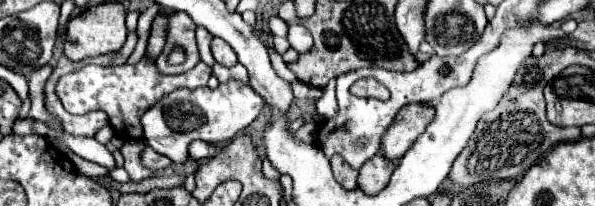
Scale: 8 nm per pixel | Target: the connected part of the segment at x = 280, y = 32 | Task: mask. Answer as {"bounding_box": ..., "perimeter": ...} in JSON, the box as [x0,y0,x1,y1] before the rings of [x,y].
{"bounding_box":[267,16,288,37],"perimeter":[[[272,16],[267,24],[269,31],[272,35],[286,37],[288,33],[288,25],[279,17]]]}

